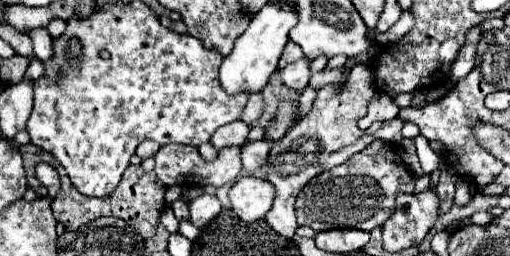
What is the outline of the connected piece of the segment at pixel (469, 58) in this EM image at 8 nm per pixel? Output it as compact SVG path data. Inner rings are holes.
M475 26L473 30L469 30L467 34L467 40L465 40L465 46L459 50L457 58L453 60L451 64L451 82L455 84L459 78L467 76L473 66L475 66L475 50L477 50L477 42L481 38L481 28Z

